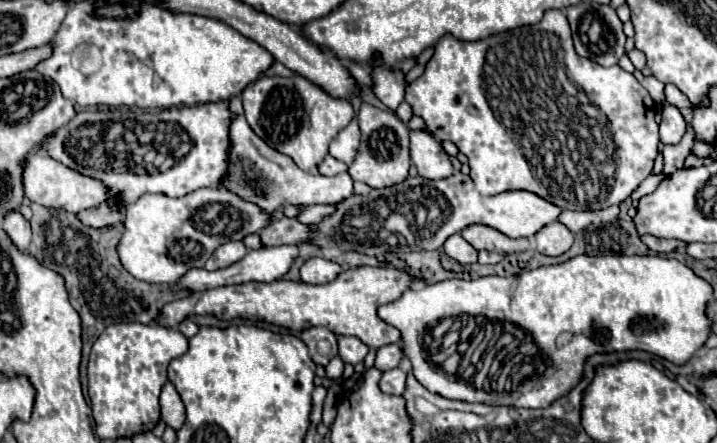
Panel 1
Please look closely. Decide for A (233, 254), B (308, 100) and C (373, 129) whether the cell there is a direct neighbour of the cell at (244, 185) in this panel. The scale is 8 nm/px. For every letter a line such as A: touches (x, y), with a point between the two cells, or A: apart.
A: apart
B: touches (275, 148)
C: touches (349, 175)

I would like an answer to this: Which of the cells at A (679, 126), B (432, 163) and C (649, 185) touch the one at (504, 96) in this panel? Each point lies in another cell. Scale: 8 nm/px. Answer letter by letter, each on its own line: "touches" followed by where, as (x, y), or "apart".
A: touches (658, 134)
B: touches (434, 136)
C: touches (639, 184)

